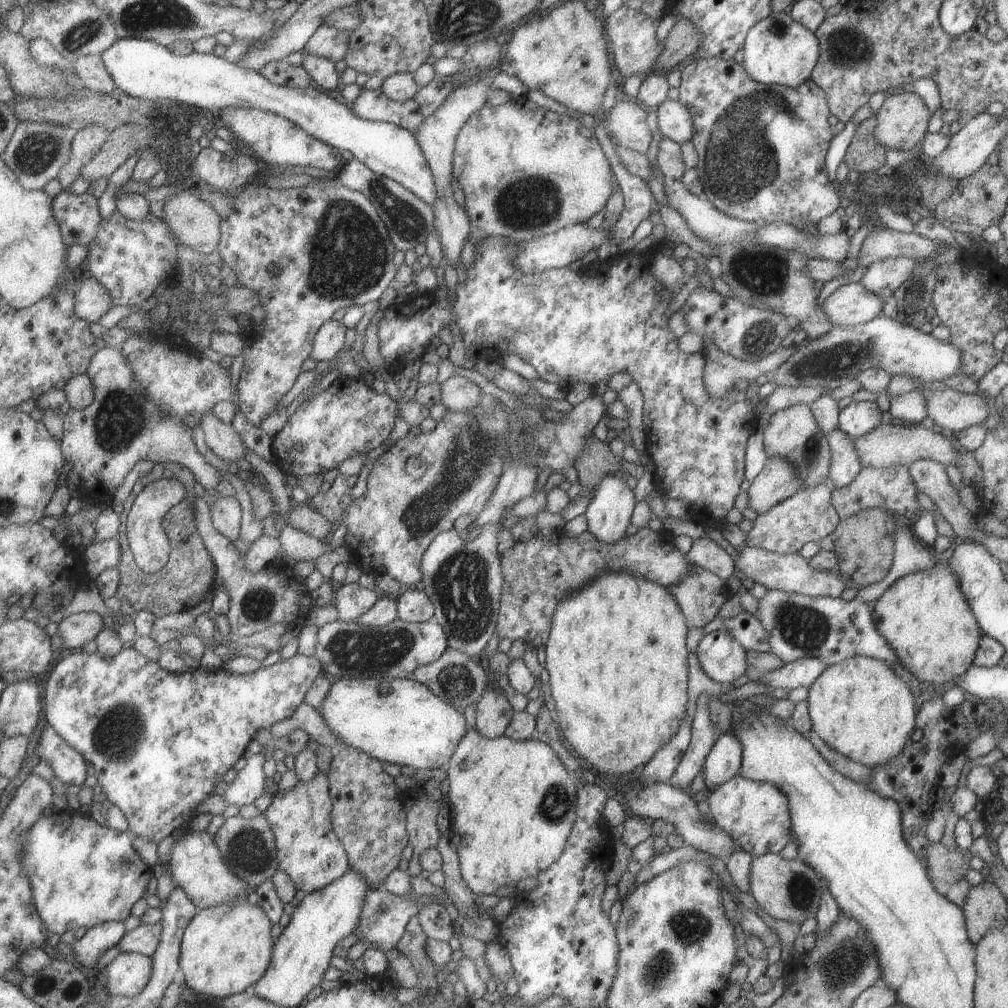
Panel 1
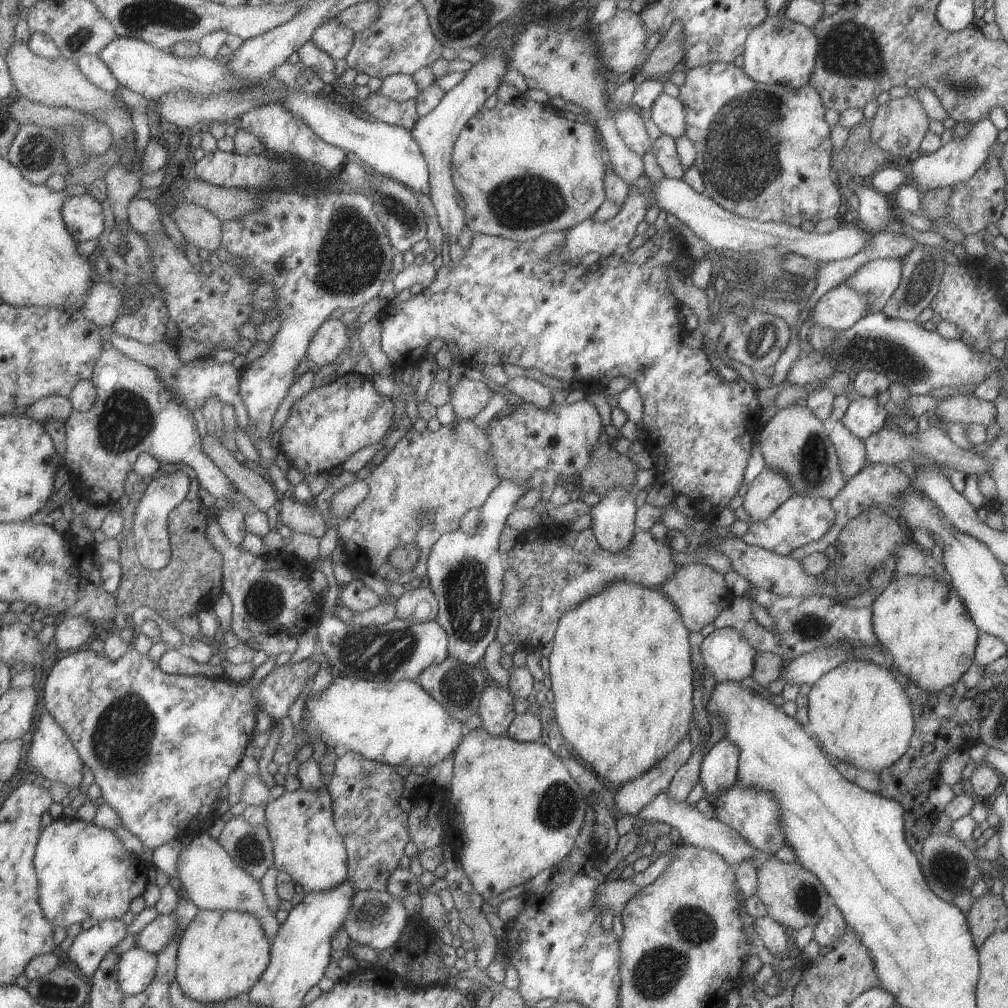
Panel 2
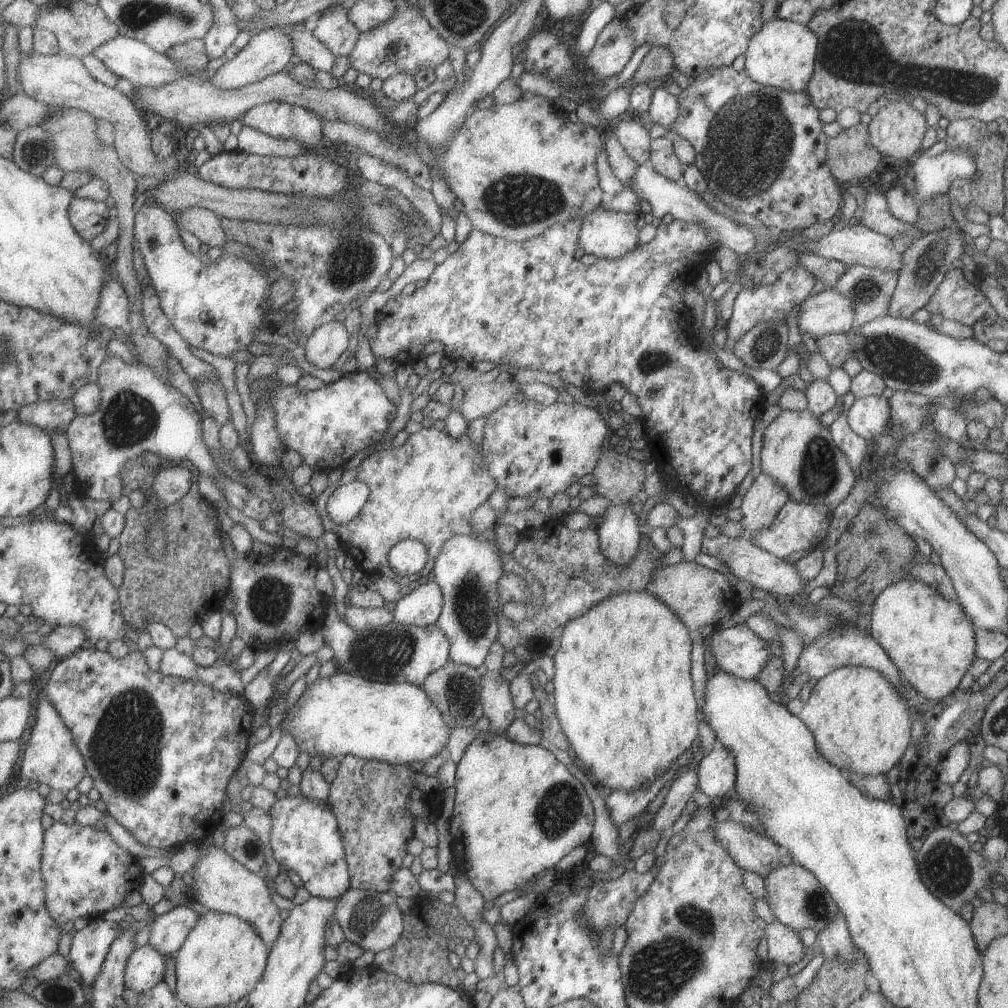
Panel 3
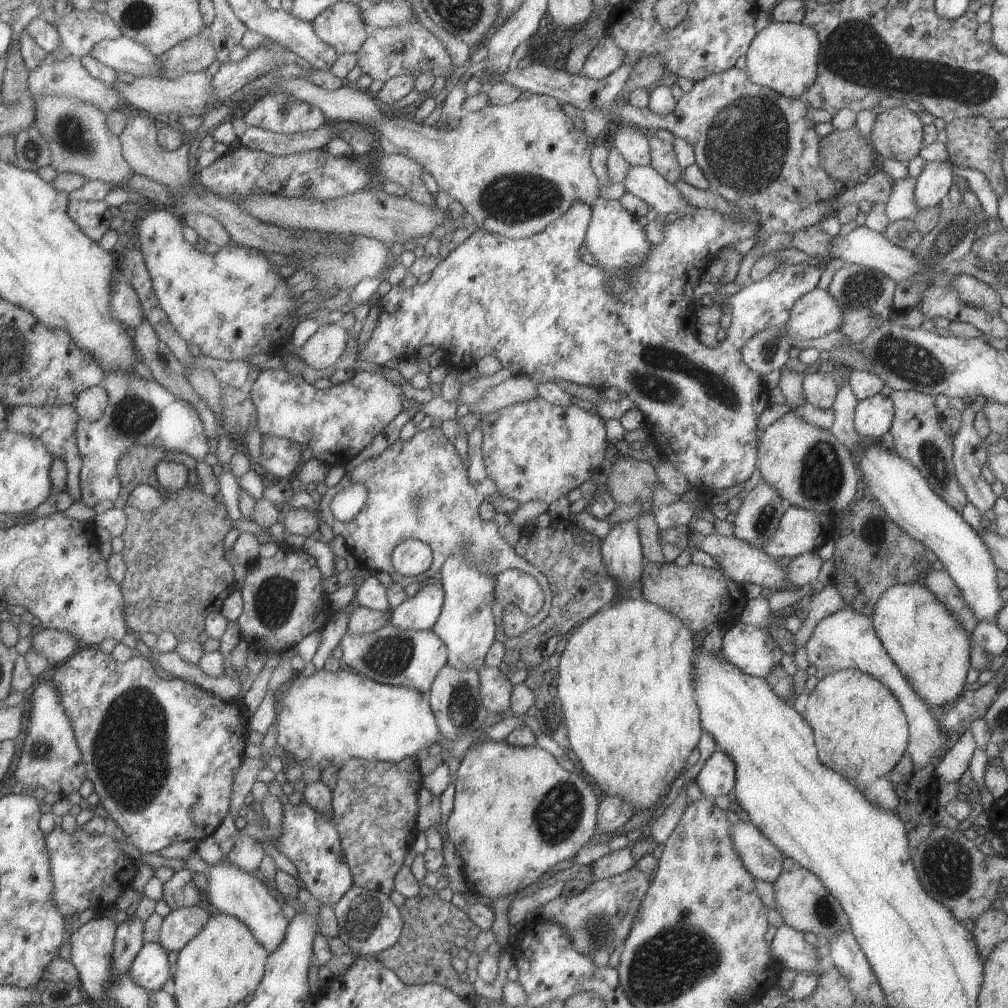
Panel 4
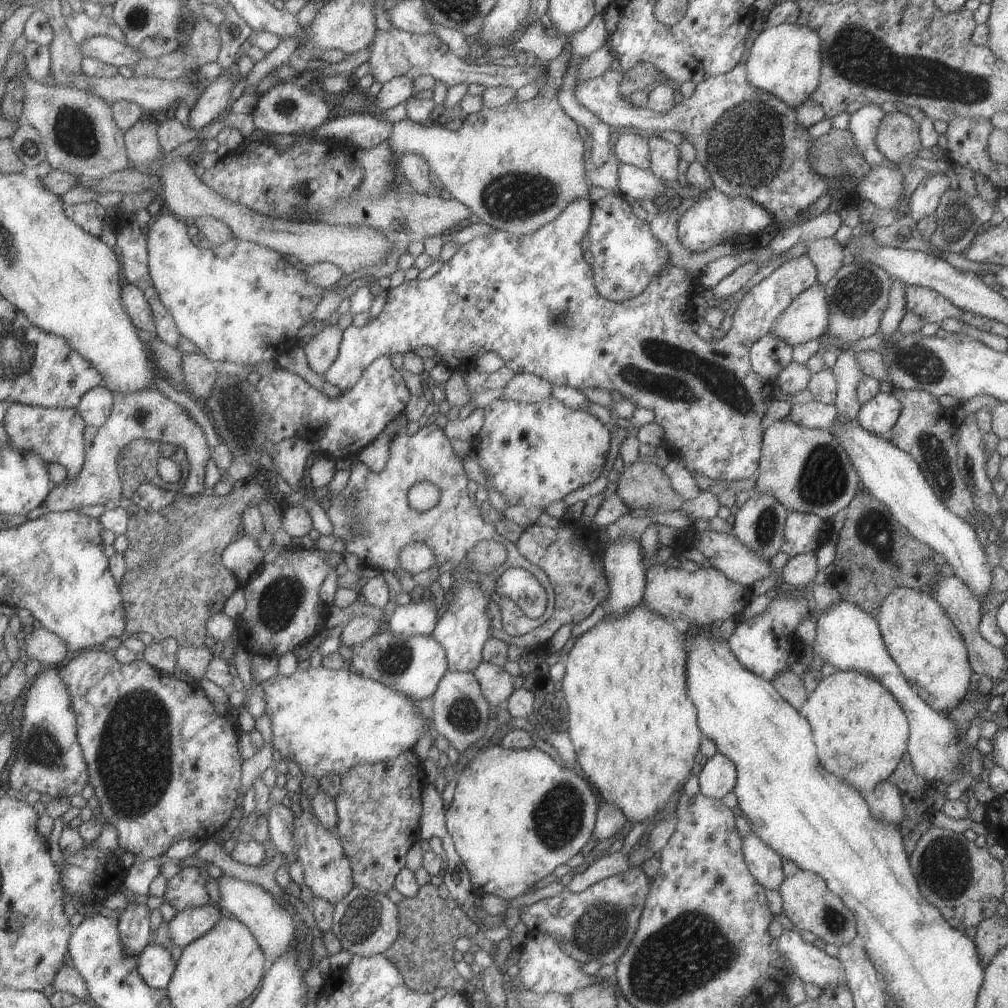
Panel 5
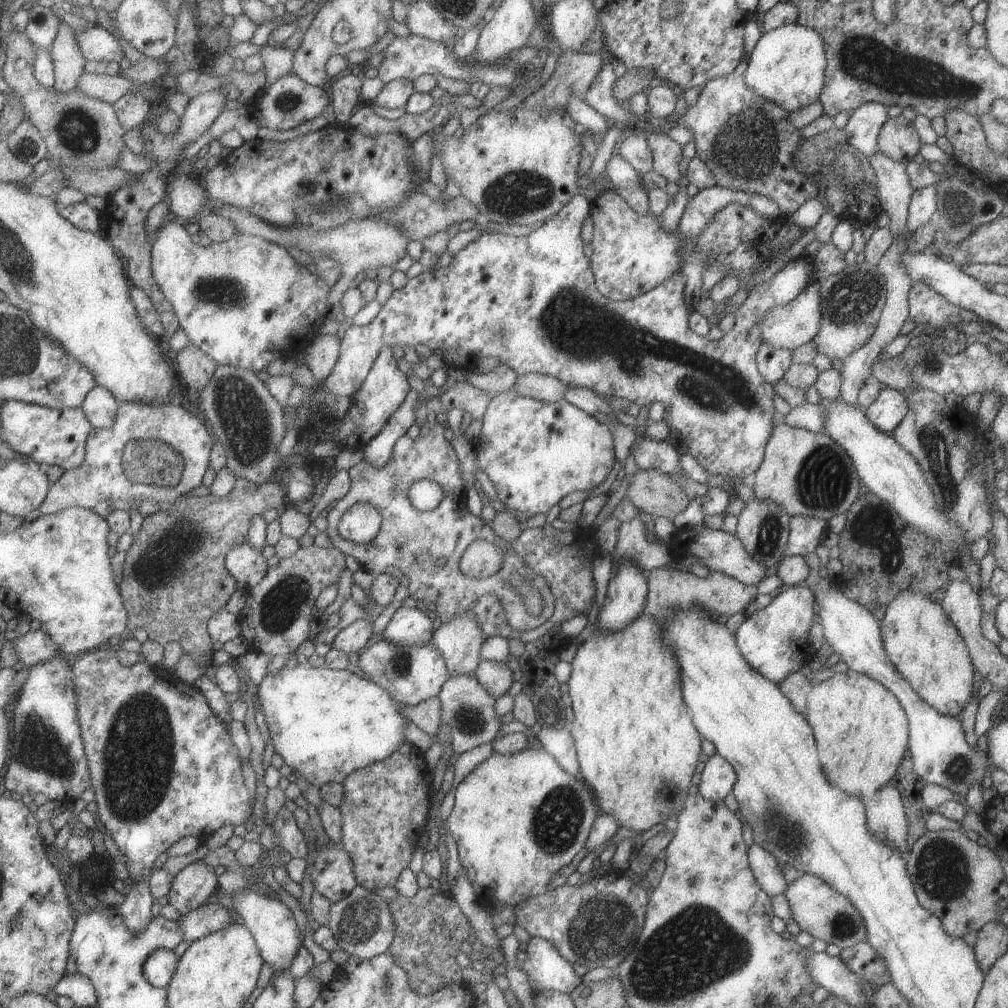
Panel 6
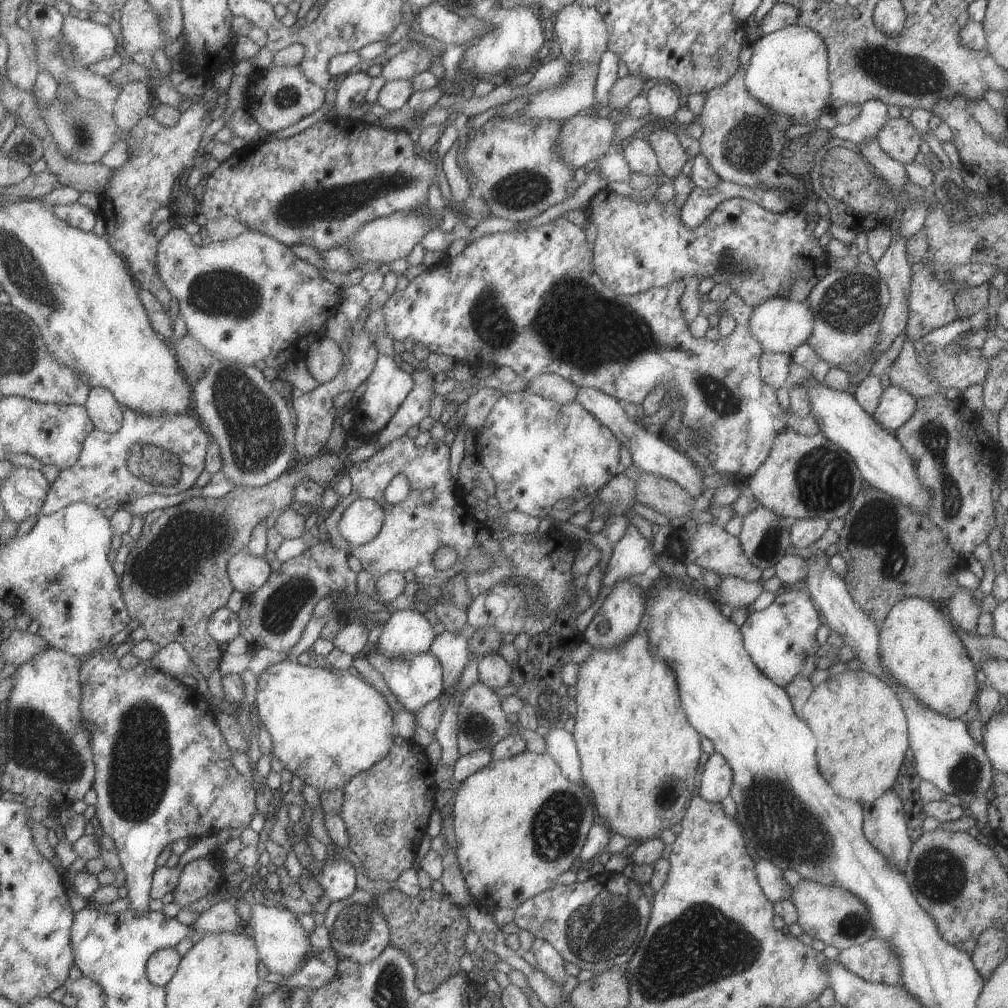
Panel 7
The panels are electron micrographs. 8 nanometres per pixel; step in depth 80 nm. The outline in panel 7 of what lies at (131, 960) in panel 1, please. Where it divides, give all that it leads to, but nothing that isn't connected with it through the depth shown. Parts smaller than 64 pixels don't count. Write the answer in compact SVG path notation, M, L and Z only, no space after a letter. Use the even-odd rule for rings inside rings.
M175 947L159 949L151 955L148 962L150 981L157 986L166 987L179 972L183 960Z

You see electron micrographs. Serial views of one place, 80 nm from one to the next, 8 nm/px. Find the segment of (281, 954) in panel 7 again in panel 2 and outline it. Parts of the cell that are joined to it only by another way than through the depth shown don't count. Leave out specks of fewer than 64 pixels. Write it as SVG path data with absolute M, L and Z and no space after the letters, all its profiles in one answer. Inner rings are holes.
M208 833L195 835L185 840L189 844L184 846L178 869L180 870L180 880L189 900L201 909L239 911L255 915L273 942L277 938L282 924L277 920L275 913L271 912L259 879L241 868L241 865L233 860L220 841L213 840Z

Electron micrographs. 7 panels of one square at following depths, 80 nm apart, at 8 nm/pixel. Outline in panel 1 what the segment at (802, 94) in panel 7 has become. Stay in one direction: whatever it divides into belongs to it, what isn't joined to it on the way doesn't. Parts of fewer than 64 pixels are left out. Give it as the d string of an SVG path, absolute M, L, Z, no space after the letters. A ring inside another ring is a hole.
M787 11L769 13L746 32L742 62L751 80L763 84L778 84L795 88L810 78L817 62L818 40L808 28L791 18Z

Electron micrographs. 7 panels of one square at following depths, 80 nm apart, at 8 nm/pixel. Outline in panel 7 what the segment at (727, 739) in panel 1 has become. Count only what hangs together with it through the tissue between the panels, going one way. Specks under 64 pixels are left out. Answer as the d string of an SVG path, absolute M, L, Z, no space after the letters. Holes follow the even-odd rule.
M713 751L703 766L699 780L699 796L708 803L720 803L730 794L731 767L717 751Z

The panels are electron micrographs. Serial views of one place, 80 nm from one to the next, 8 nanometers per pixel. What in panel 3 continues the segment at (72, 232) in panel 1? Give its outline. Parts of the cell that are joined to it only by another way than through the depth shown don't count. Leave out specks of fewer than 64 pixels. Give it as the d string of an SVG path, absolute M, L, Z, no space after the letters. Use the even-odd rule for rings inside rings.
M75 197L69 207L69 216L73 226L88 241L95 240L101 232L109 226L109 216L113 216L113 210L105 201L82 199Z

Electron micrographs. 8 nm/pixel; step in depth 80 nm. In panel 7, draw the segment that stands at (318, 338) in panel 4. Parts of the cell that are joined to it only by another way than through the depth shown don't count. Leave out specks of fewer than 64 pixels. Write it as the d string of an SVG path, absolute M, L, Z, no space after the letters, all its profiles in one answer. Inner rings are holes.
M325 337L308 346L305 361L311 374L320 383L326 383L337 378L341 372L344 367L345 354L340 344Z

